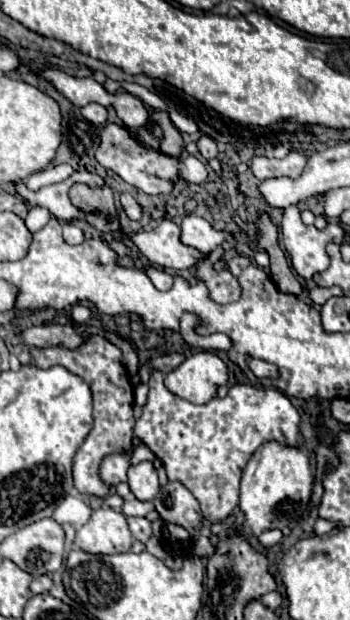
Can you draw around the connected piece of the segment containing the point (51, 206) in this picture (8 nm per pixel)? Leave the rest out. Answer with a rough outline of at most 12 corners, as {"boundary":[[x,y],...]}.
{"boundary":[[75,181],[29,191],[17,183],[17,193],[31,205],[47,207],[59,221],[71,221],[79,209],[67,193]]}

